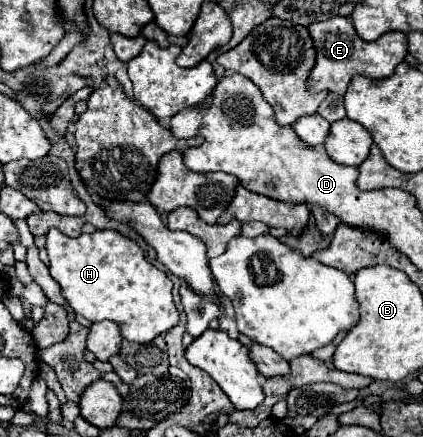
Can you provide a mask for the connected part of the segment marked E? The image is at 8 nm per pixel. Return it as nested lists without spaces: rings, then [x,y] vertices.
[[[331,17],[327,21],[317,21],[307,27],[315,45],[315,65],[307,79],[307,89],[311,93],[319,93],[323,89],[343,95],[353,75],[363,75],[369,79],[385,79],[391,77],[395,67],[407,55],[407,37],[399,31],[389,31],[381,35],[377,41],[365,43],[355,33],[349,17]]]

